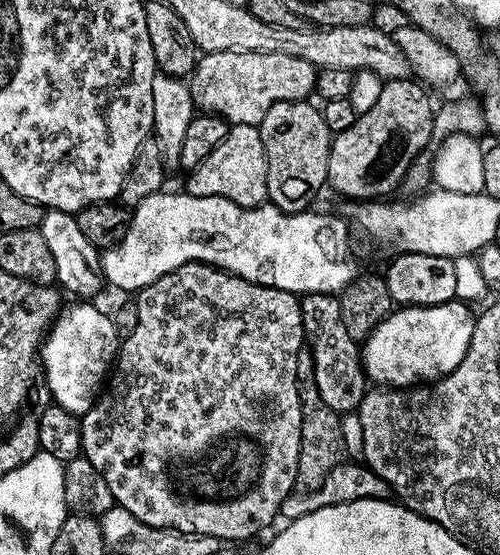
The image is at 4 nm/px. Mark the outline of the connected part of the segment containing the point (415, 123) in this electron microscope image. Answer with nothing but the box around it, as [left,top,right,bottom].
[327,77,434,200]

